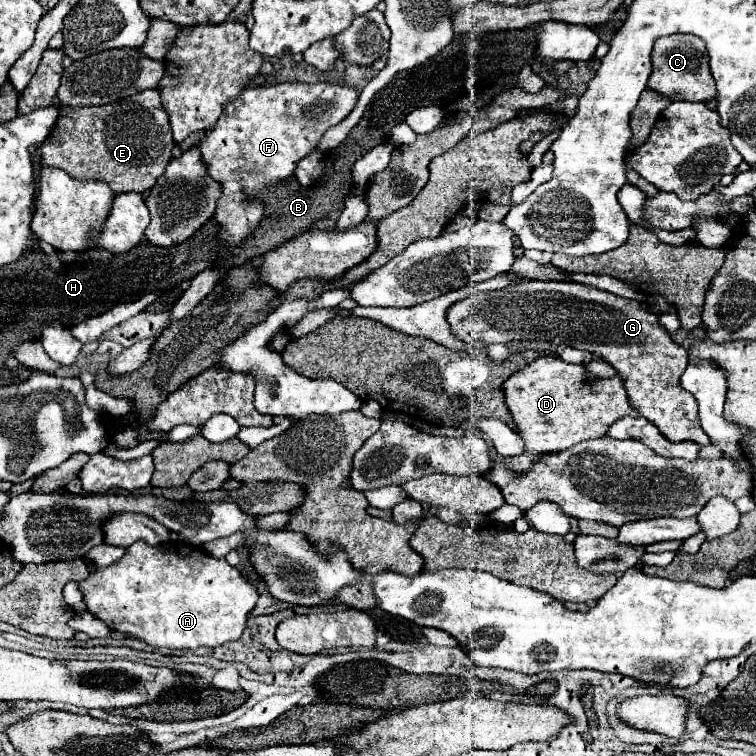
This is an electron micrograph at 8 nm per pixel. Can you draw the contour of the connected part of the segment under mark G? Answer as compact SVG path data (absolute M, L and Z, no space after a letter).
M520 281L518 285L474 293L456 301L446 311L446 321L458 339L492 343L510 341L550 341L554 345L570 345L588 349L606 359L622 377L630 403L648 417L660 433L670 441L694 441L710 445L704 433L698 407L692 395L680 387L680 375L688 365L688 351L676 345L670 333L660 327L658 313L650 309L650 301L624 299L596 287L570 281Z

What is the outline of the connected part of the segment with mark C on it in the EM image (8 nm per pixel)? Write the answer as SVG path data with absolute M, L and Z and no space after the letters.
M668 35L660 37L652 49L652 75L648 87L660 91L670 101L708 101L716 97L716 83L710 75L706 45L696 35Z

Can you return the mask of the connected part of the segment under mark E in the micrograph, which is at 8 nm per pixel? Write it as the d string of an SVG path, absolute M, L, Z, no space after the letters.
M148 89L120 103L100 107L60 107L58 121L42 145L42 167L64 169L78 181L82 179L104 181L114 195L146 193L156 185L156 179L164 173L168 161L172 159L172 149L174 139L168 113L160 105L160 93L156 89Z

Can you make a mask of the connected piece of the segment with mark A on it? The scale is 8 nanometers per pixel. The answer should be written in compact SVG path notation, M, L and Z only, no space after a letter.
M138 541L130 545L124 557L96 573L90 573L88 579L80 583L88 611L102 619L110 629L130 633L136 639L146 641L152 647L172 647L172 649L196 649L196 647L218 647L228 641L240 639L248 613L258 601L258 591L242 579L240 571L232 567L226 559L214 559L200 547L170 541L164 545L148 545Z

